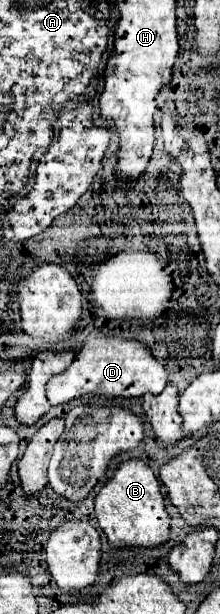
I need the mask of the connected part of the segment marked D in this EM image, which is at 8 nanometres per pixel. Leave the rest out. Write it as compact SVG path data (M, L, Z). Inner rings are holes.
M99 327L89 333L83 347L71 365L49 379L47 399L51 405L63 405L81 395L107 397L141 397L145 393L161 393L167 385L167 369L151 353L143 341L123 339L109 327Z

